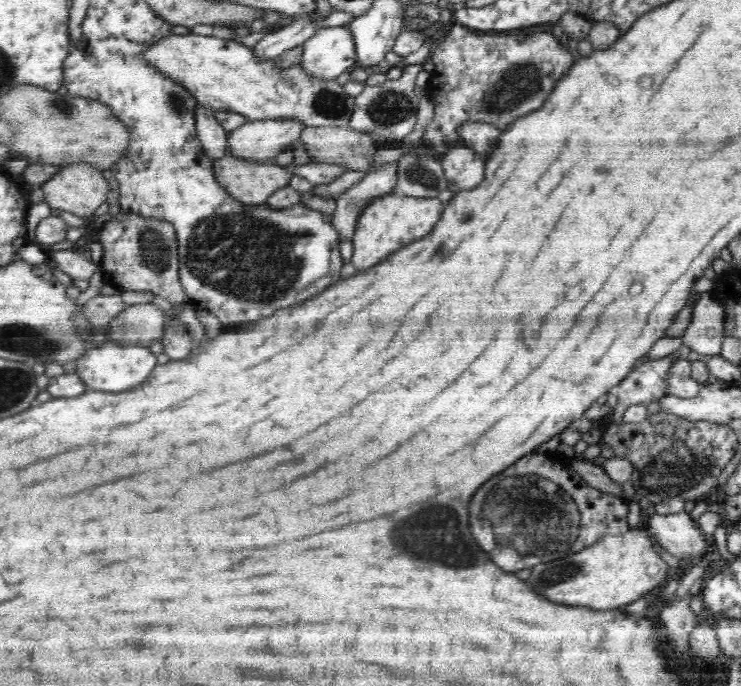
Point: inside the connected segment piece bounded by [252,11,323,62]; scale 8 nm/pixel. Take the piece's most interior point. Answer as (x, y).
(303, 26)

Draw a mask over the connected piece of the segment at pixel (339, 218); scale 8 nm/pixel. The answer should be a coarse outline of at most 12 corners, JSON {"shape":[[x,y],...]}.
{"shape":[[398,162],[384,165],[336,197],[339,252],[351,262],[360,211],[397,183]]}

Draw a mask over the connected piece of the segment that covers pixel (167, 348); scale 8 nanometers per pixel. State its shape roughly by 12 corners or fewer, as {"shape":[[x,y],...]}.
{"shape":[[178,317],[164,324],[160,342],[170,360],[186,358],[194,347]]}

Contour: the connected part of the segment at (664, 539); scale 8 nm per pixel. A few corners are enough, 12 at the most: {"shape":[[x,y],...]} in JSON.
{"shape":[[651,510],[646,530],[666,552],[700,561],[710,538],[686,511]]}

